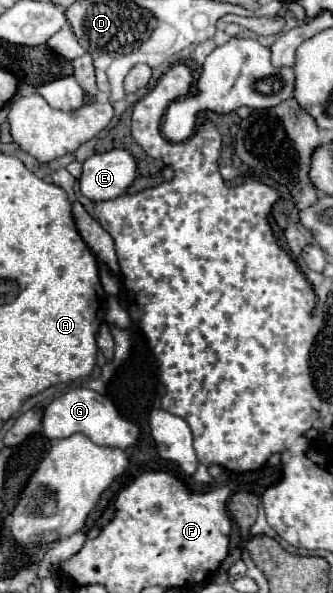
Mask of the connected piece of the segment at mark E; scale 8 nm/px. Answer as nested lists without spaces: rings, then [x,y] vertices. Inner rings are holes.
[[[126,149],[96,153],[84,161],[80,191],[90,201],[116,199],[134,183],[136,161]]]

